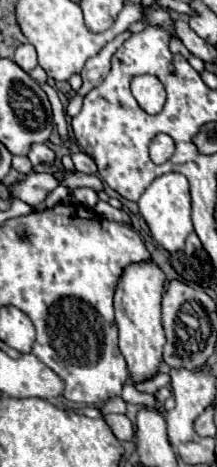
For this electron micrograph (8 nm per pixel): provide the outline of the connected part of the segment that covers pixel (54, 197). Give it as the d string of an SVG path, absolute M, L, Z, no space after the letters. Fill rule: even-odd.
M60 184L48 195L44 202L34 207L34 210L43 211L52 208L57 203L62 202L69 193L70 189Z

